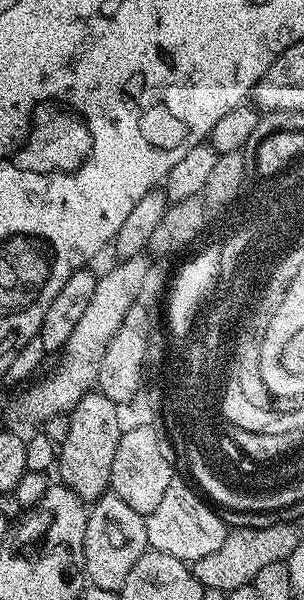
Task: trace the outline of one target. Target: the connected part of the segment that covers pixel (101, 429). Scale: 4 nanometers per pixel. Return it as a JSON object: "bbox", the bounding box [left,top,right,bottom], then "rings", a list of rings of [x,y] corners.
{"bbox":[56,390,123,502],"rings":[[[97,390],[84,394],[68,413],[68,438],[56,452],[57,479],[84,502],[93,502],[107,495],[112,474],[112,458],[123,430],[117,424],[119,409],[106,395]]]}

